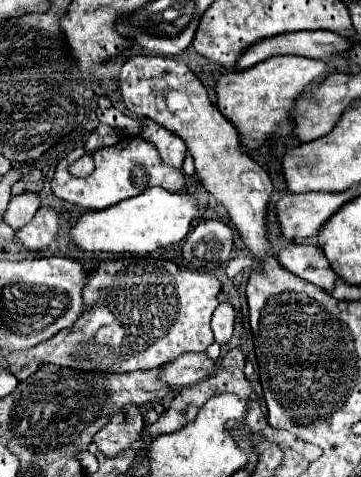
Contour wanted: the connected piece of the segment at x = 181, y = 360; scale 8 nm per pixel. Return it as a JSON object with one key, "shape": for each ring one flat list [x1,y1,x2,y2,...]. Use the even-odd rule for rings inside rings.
{"shape":[[205,352,179,356,177,360,161,366,161,382,173,388,185,388,205,380,215,370,217,370,215,362,211,362]]}

